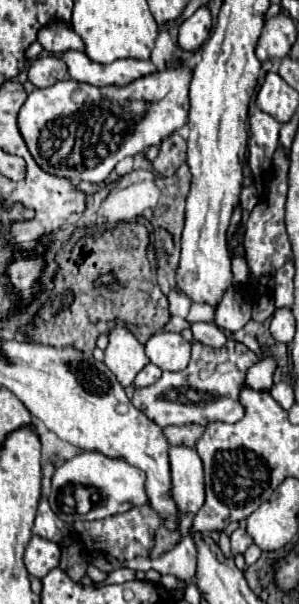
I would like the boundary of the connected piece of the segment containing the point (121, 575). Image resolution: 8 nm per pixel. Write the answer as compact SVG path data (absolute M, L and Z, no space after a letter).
M117 569L117 571L109 573L109 577L103 583L99 583L99 585L105 585L105 583L125 583L125 581L131 581L131 579L135 579L133 571L129 571L129 569Z

